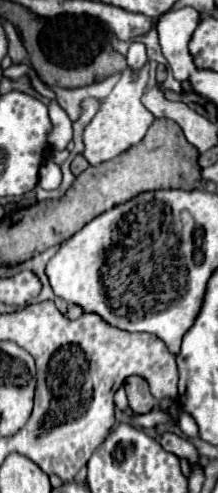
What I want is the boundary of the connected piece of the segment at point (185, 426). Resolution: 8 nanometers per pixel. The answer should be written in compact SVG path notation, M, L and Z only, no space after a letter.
M189 414L179 415L179 428L188 439L199 436L199 429L194 419Z

